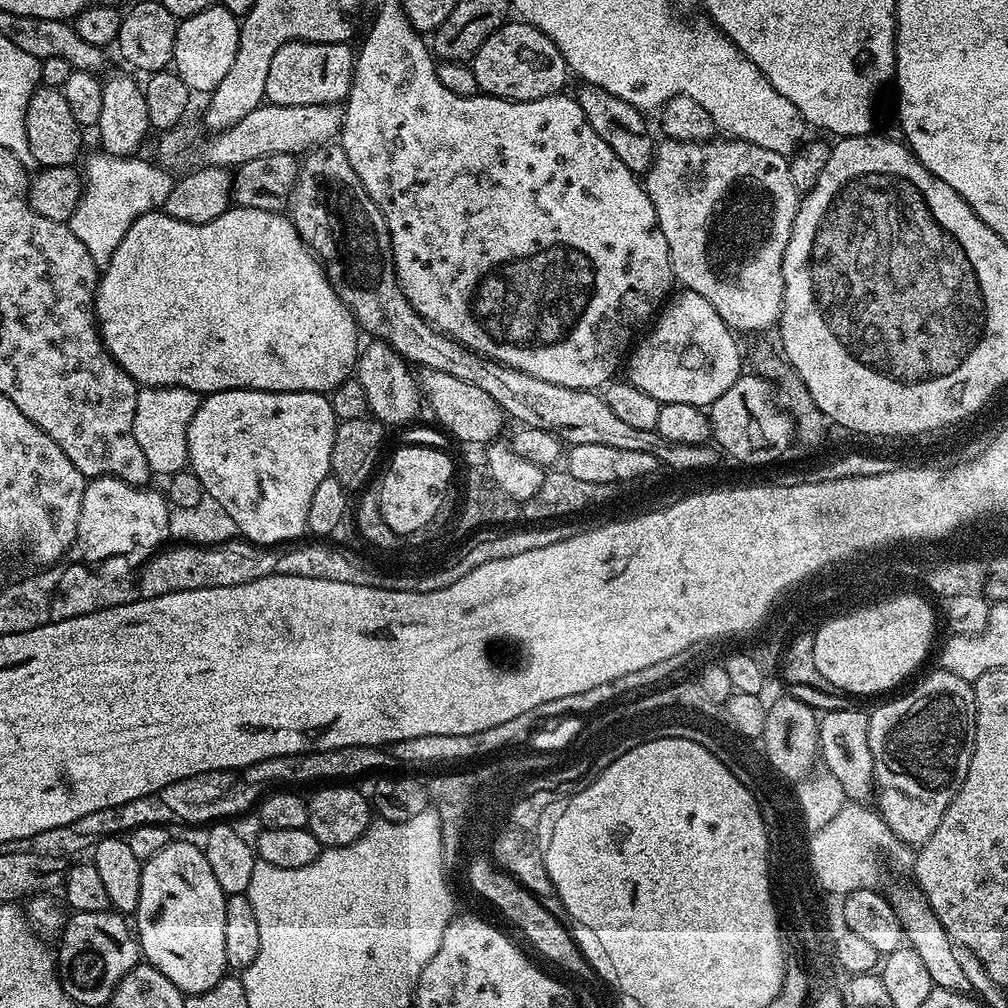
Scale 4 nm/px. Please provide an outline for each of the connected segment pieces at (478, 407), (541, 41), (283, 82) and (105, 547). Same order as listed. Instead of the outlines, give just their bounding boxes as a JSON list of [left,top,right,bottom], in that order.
[[418,368,506,445],[470,22,570,100],[265,40,354,106],[75,476,169,562]]

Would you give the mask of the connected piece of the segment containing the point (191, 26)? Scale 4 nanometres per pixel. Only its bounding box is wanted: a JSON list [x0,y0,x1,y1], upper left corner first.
[172,3,240,94]

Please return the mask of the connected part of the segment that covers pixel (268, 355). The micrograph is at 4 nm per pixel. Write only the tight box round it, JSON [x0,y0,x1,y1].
[94,207,358,394]

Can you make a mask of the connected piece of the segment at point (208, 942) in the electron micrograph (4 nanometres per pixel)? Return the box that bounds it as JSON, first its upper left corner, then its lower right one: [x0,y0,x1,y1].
[134,839,228,996]

